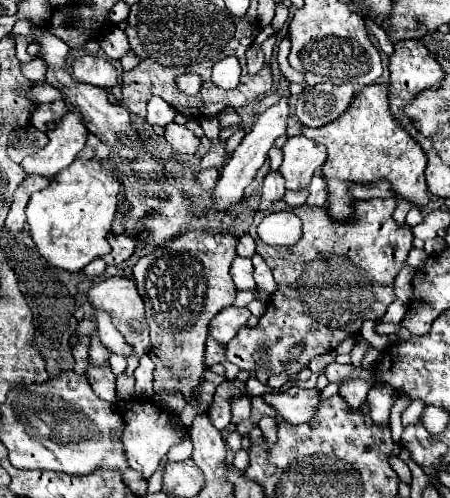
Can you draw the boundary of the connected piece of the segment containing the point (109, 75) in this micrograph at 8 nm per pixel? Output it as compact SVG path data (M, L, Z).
M81 56L73 62L73 78L109 90L117 84L117 70L101 56Z

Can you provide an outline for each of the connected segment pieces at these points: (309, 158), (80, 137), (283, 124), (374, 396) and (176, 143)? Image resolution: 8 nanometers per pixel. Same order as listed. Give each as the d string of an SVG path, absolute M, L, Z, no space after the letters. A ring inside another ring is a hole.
M305 136L287 138L283 146L283 162L279 166L281 176L285 178L287 190L305 190L317 168L325 162L323 144L309 140Z
M69 110L61 120L55 122L55 128L47 130L47 136L49 136L49 144L21 162L21 168L27 174L53 178L55 174L65 170L85 148L87 128L81 116Z
M287 98L277 102L275 106L267 108L259 120L253 124L253 128L245 134L243 142L235 148L235 152L231 154L231 158L227 160L227 164L221 168L221 176L219 176L219 182L211 194L213 198L213 212L227 212L229 208L233 208L235 204L239 204L239 200L243 198L245 194L245 188L251 184L251 180L255 178L257 170L263 166L265 162L265 156L269 152L269 148L273 146L275 138L279 138L281 134L285 134L285 128L287 128L287 116L289 116L289 104L287 104Z
M377 384L375 388L369 390L367 394L369 416L375 420L375 424L389 426L389 410L395 400L397 400L397 392L391 392L391 388L387 388L385 384Z
M171 122L167 128L165 128L165 140L179 152L183 154L195 154L197 148L199 148L199 138L187 130L185 126L179 126L175 122Z

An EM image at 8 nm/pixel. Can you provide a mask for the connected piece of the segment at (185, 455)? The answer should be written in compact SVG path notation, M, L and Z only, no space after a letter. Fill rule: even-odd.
M189 435L183 438L183 441L173 446L167 454L167 463L180 462L191 457L193 451L193 444Z

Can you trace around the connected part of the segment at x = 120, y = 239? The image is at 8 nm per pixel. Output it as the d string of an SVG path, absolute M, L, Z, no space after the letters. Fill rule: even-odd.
M109 234L107 240L111 244L111 252L105 254L103 260L107 264L121 264L123 260L127 260L133 254L133 250L135 250L134 237L136 235L119 234L119 236L115 236L115 234Z

